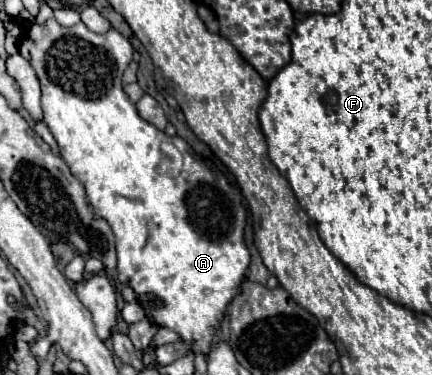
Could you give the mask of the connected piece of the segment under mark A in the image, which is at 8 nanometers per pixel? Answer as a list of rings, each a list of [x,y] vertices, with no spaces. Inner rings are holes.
[[[52,17],[46,23],[30,23],[24,35],[20,53],[30,59],[40,79],[44,123],[54,135],[72,175],[86,187],[92,209],[110,223],[116,237],[118,281],[130,285],[136,293],[156,295],[164,307],[150,307],[152,321],[176,331],[182,339],[194,339],[192,349],[208,353],[224,309],[238,293],[238,285],[250,263],[250,253],[244,245],[246,209],[240,205],[238,187],[224,175],[214,175],[206,165],[196,161],[184,139],[168,137],[138,115],[136,105],[122,87],[122,73],[132,63],[134,49],[116,29],[94,33],[84,23],[62,27]],[[164,141],[176,145],[184,155],[184,167],[178,177],[170,172],[170,165],[158,165]]]

